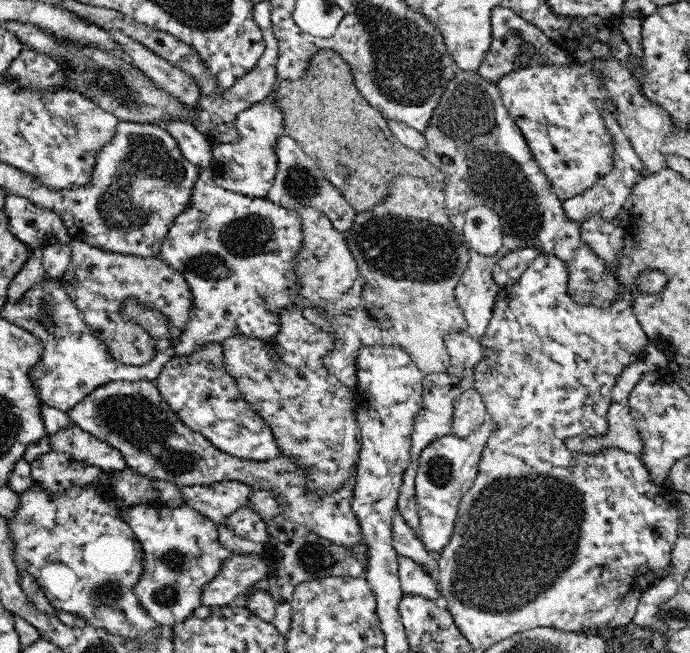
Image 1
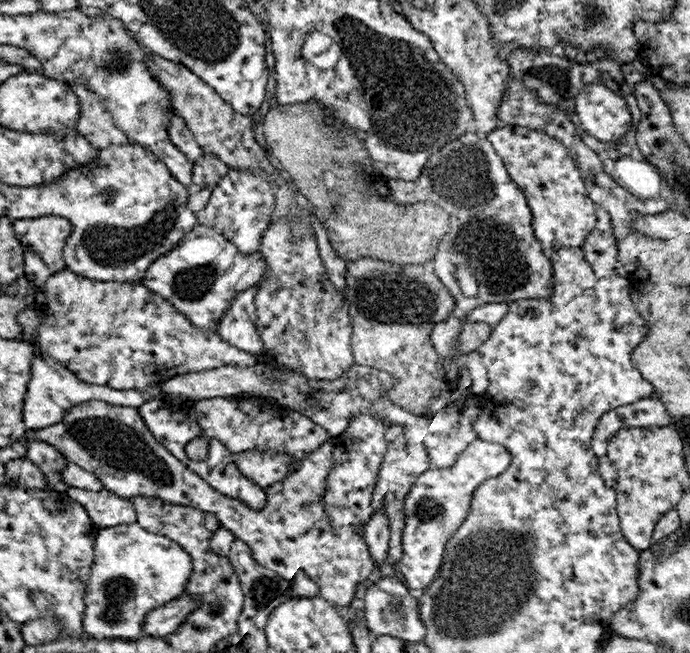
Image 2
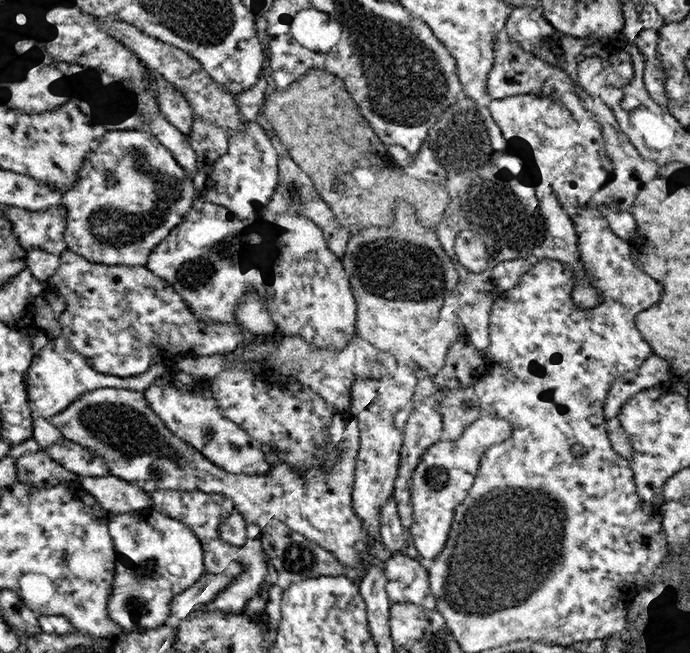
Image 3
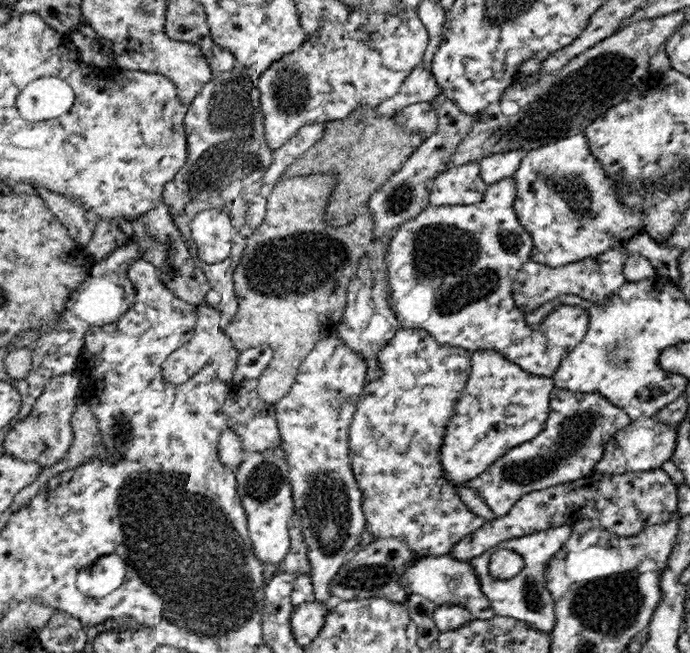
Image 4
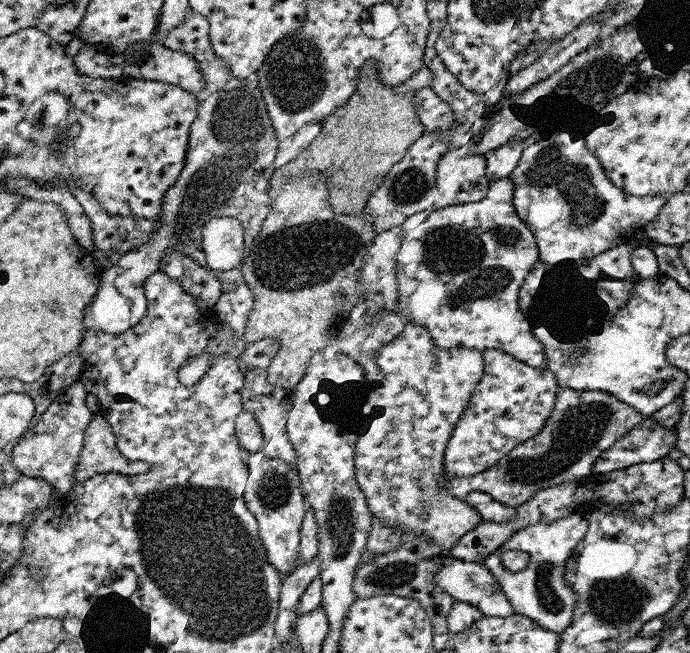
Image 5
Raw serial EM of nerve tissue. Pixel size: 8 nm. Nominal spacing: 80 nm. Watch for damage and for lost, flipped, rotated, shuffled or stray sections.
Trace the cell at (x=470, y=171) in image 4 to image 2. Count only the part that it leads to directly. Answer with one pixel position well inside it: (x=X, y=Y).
(x=242, y=204)

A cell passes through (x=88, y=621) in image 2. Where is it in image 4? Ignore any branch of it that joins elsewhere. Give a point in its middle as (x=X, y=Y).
(x=524, y=598)

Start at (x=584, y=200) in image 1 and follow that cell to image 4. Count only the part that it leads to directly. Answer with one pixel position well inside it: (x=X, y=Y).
(x=159, y=243)

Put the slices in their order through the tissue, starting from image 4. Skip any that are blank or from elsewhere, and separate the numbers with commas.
4, 5, 1, 3, 2

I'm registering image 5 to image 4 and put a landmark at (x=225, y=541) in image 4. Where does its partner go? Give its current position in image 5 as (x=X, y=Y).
(x=237, y=545)

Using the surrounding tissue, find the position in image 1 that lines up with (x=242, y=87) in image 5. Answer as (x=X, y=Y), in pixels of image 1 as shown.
(x=457, y=75)

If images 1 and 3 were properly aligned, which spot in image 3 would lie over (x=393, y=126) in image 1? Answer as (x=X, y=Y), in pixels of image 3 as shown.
(x=384, y=145)

